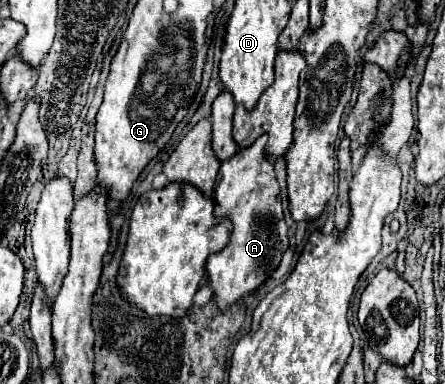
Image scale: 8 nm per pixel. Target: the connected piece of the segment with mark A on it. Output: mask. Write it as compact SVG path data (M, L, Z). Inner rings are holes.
M221 91L219 97L213 101L213 113L211 113L213 149L217 157L223 161L217 175L213 199L217 201L215 215L229 217L233 221L233 233L227 247L223 247L219 253L207 259L207 277L211 281L213 295L221 309L239 301L247 293L255 291L259 285L263 285L277 269L283 253L289 247L287 225L281 209L279 183L275 179L273 163L265 155L267 133L263 133L253 145L239 149L233 139L233 113L235 113L235 101L231 101L231 93Z

